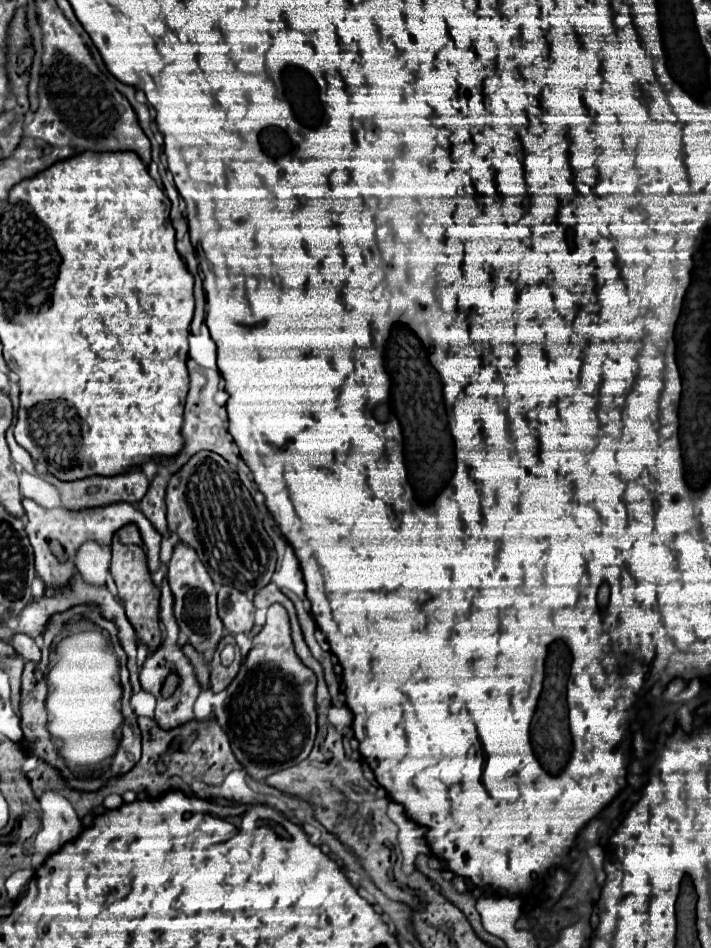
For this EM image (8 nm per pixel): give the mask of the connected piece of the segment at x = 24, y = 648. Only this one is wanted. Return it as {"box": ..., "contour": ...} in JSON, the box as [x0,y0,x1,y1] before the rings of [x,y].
{"box":[10,634,40,662],"contour":[[[16,634],[12,636],[10,644],[14,646],[14,650],[24,658],[24,660],[32,660],[32,662],[40,662],[40,648],[36,646],[36,642],[32,640],[32,636],[24,636],[24,634]]]}

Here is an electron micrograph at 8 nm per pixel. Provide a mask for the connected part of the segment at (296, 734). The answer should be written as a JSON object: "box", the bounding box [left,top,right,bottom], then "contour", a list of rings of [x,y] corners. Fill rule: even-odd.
{"box":[226,604,316,780],"contour":[[[282,604],[268,608],[266,624],[252,638],[252,650],[226,688],[228,728],[234,756],[254,780],[290,768],[308,758],[316,738],[316,676],[294,652],[290,622]]]}

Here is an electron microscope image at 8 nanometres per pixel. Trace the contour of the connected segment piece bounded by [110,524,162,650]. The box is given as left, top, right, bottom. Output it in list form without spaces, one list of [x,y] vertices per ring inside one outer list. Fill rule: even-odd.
[[[126,524],[114,534],[110,574],[118,586],[118,596],[124,600],[126,616],[128,616],[130,624],[134,626],[138,640],[144,642],[150,650],[156,650],[162,642],[162,630],[160,630],[160,618],[158,618],[160,588],[156,584],[152,584],[152,576],[146,566],[144,542],[142,542],[142,536],[140,536],[140,530],[136,524]]]

